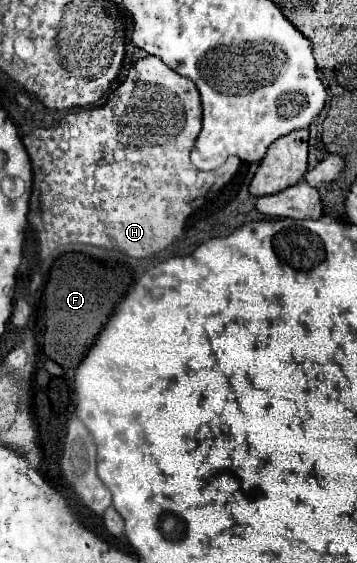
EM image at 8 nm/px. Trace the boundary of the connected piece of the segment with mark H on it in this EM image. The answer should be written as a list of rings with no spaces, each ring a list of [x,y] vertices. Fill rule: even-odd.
[[[146,56],[146,58],[138,60],[128,70],[126,78],[110,94],[110,98],[106,100],[104,106],[98,106],[94,110],[80,110],[78,114],[66,114],[60,120],[58,126],[54,126],[54,128],[38,128],[32,134],[28,134],[24,138],[24,144],[28,148],[28,154],[32,158],[32,168],[34,168],[34,188],[32,188],[32,196],[30,196],[28,222],[30,222],[30,228],[36,232],[36,242],[38,242],[38,248],[40,248],[40,254],[42,254],[40,258],[50,256],[52,250],[56,250],[58,246],[66,246],[66,244],[86,244],[86,246],[96,246],[96,248],[104,248],[104,250],[116,250],[116,252],[122,252],[122,254],[132,256],[132,258],[146,258],[146,256],[158,254],[168,244],[172,244],[176,238],[180,238],[182,232],[184,232],[188,216],[194,212],[194,202],[200,200],[200,198],[204,198],[218,182],[226,184],[236,174],[236,170],[240,166],[240,158],[238,158],[236,164],[224,166],[224,168],[218,168],[218,170],[212,170],[212,172],[202,172],[196,166],[192,166],[192,162],[190,162],[190,150],[192,150],[194,140],[198,138],[201,128],[202,104],[200,94],[196,90],[194,82],[188,80],[188,78],[184,78],[184,76],[180,76],[180,74],[176,74],[174,70],[170,70],[156,56]]]

